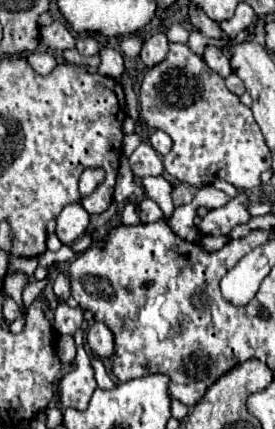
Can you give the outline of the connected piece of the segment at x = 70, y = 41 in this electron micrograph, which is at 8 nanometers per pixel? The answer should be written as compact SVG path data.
M54 20L50 26L40 28L40 42L54 52L62 52L66 48L74 48L74 36L68 26L60 20Z

